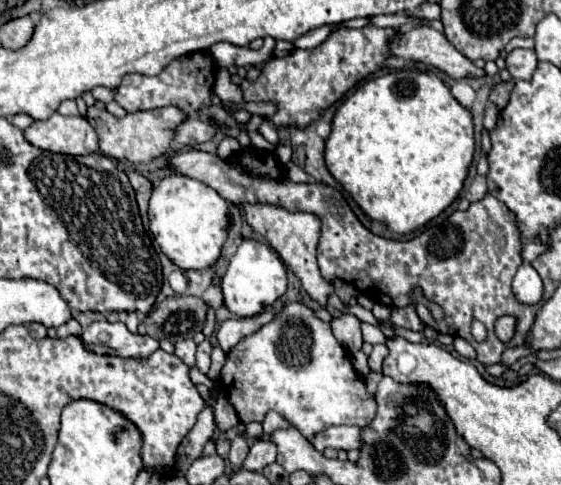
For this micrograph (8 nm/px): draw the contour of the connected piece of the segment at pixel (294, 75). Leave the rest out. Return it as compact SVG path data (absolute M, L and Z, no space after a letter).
M365 26L359 30L341 28L331 32L329 38L313 50L293 50L283 58L271 58L263 66L263 76L255 84L247 80L241 82L245 100L275 100L277 112L271 118L275 126L307 126L317 120L321 110L337 102L359 80L383 66L389 56L387 42L395 34L397 30L383 30L375 26Z

